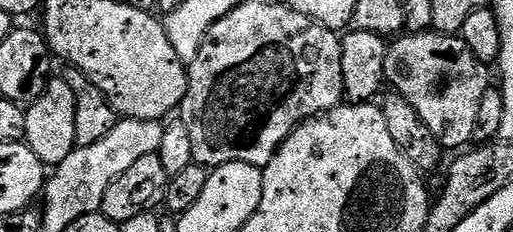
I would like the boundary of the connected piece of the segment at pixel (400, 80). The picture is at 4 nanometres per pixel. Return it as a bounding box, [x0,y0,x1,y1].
[385,30,491,149]

